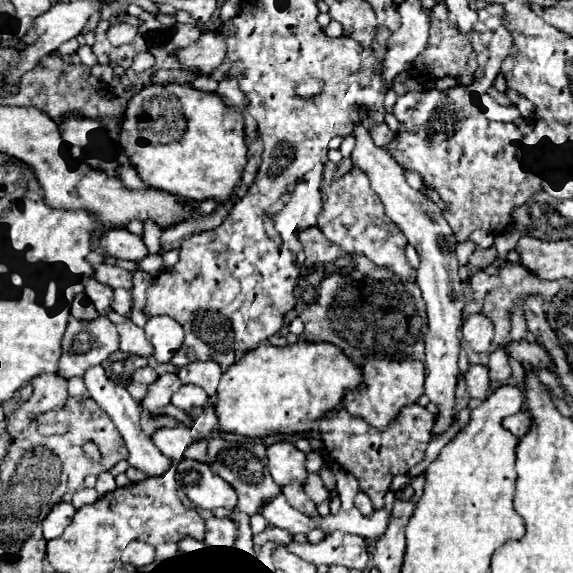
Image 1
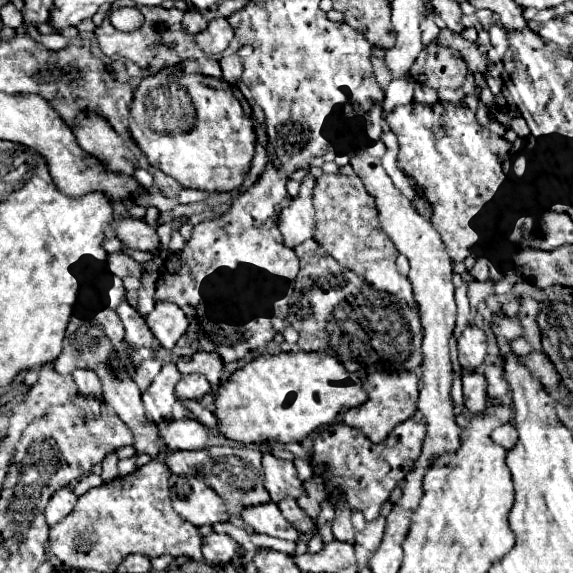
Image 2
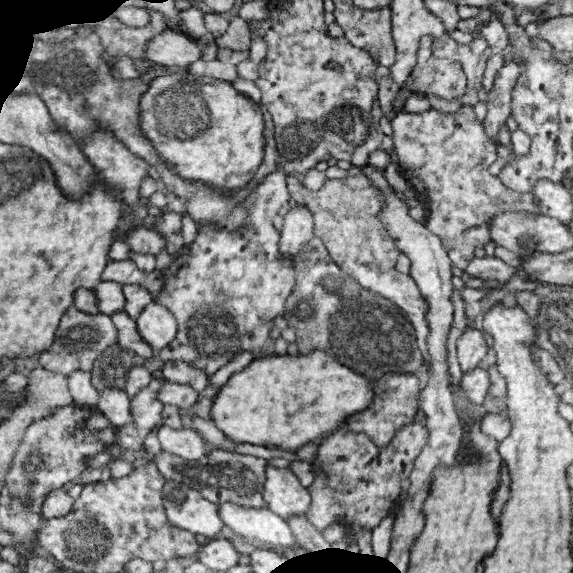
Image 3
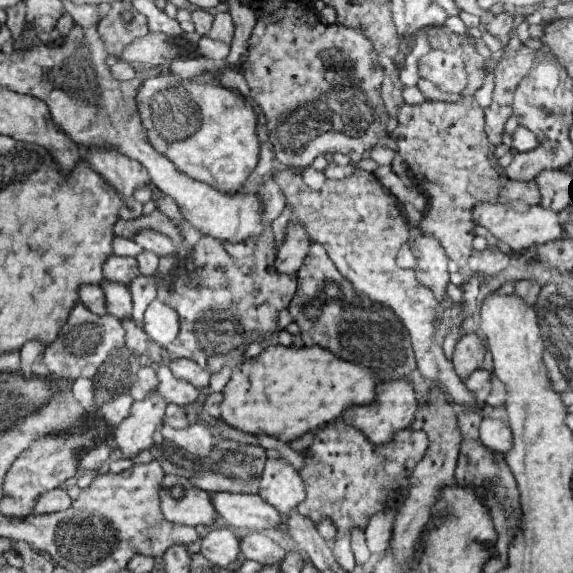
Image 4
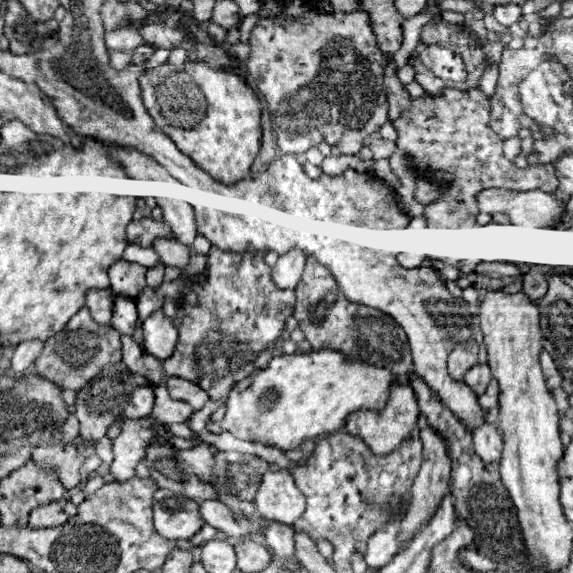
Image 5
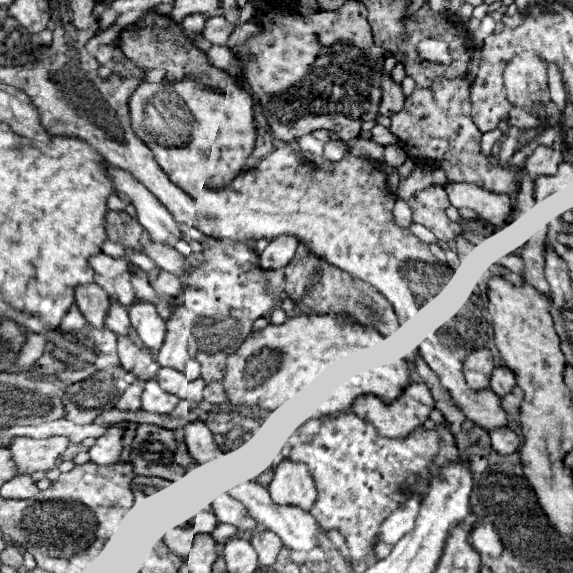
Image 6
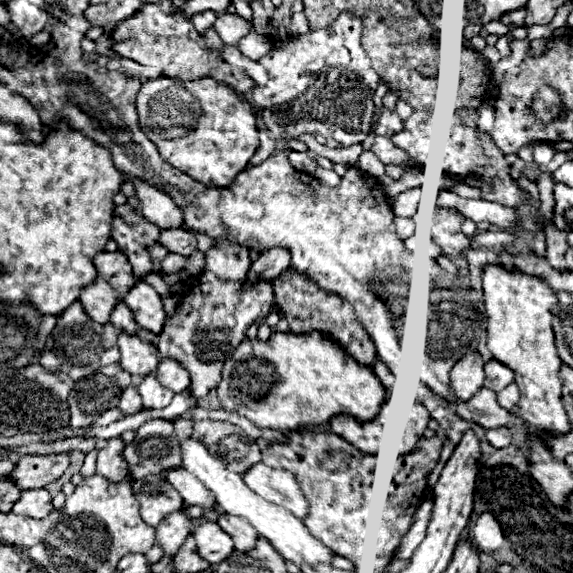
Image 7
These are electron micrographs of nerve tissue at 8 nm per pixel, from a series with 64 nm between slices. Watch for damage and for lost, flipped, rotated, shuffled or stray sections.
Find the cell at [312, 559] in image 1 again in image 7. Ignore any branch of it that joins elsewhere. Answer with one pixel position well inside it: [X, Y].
[359, 501]

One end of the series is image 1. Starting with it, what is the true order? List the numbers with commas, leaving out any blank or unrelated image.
1, 2, 3, 4, 5, 6, 7

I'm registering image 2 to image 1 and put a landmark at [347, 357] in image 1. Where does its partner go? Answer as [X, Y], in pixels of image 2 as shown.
[341, 369]

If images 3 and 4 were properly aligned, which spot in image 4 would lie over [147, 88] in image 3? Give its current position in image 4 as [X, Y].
[139, 88]

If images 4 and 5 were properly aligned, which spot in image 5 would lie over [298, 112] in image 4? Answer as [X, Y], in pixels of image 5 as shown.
[298, 100]

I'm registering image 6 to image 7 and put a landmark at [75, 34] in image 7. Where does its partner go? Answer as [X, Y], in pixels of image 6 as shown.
[78, 34]

